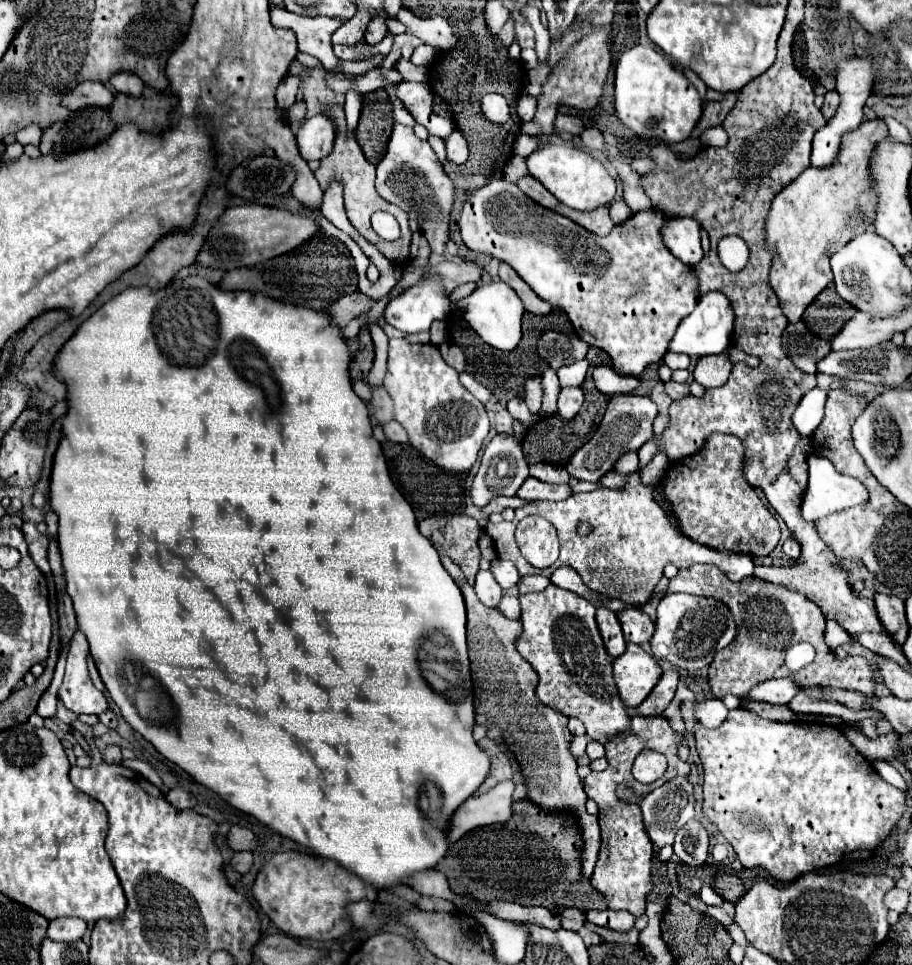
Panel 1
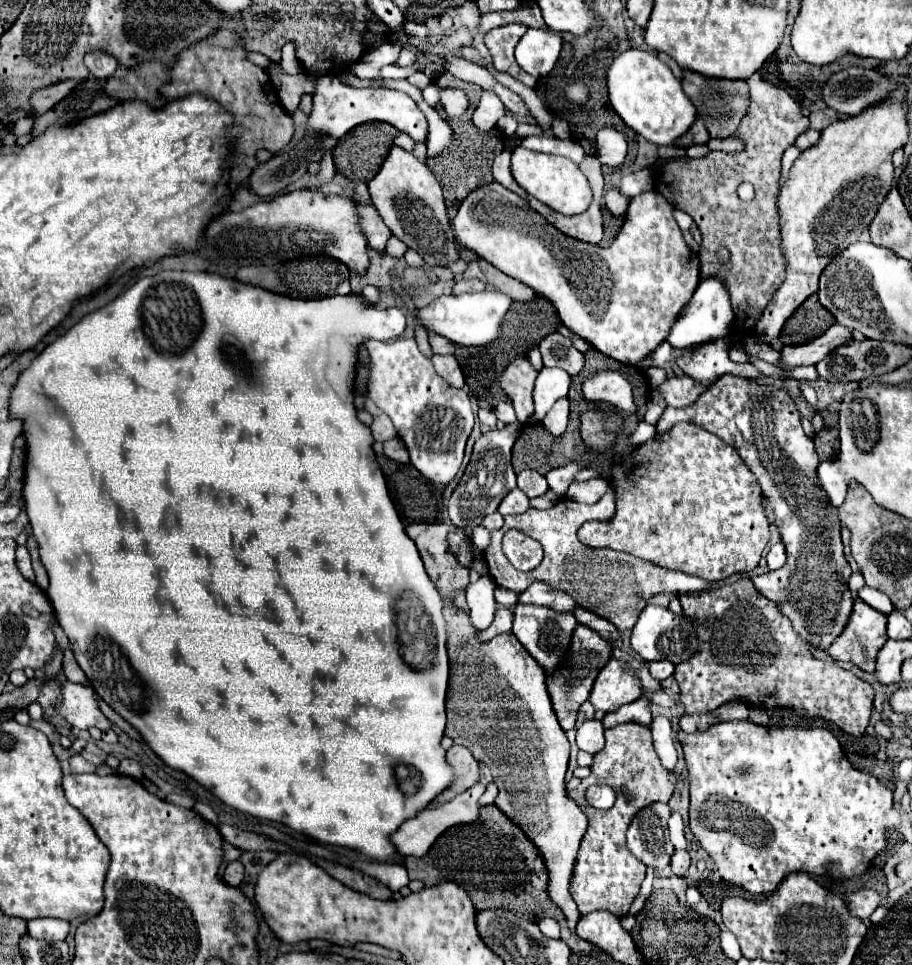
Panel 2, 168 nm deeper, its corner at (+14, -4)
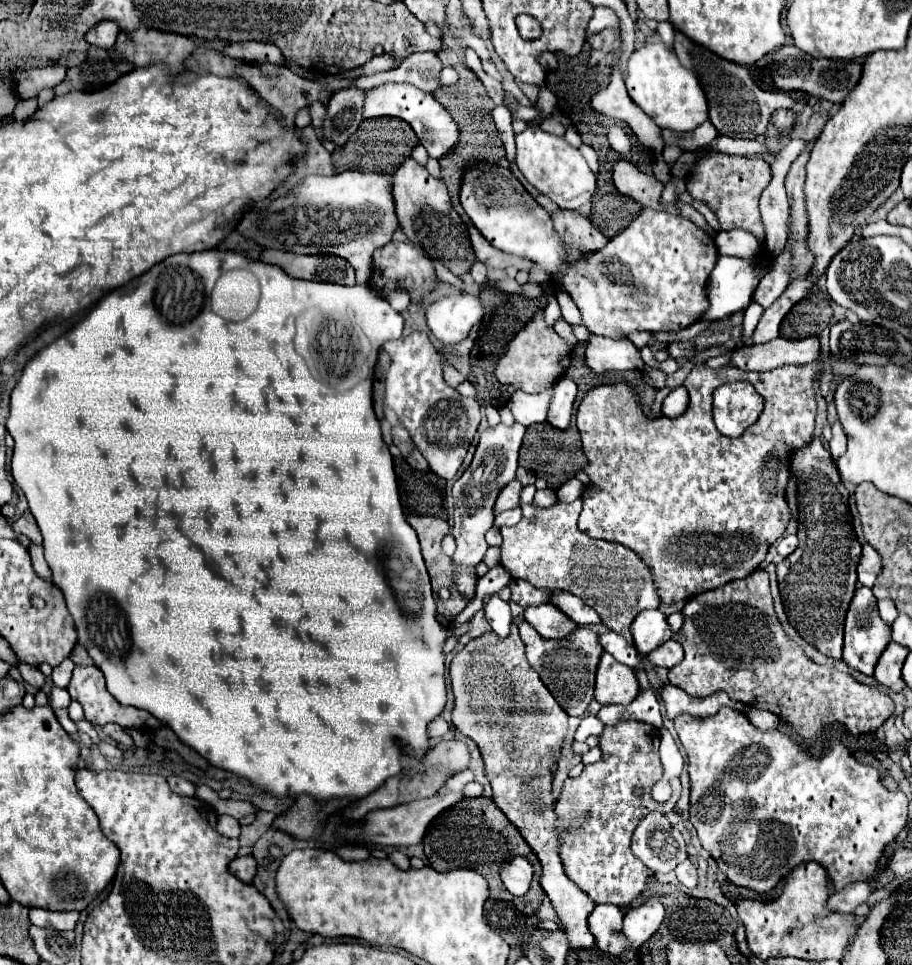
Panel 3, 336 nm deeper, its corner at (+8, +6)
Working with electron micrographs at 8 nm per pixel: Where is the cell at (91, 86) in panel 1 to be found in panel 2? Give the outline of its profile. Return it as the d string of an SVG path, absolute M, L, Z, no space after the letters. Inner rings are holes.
M61 81L57 85L49 85L45 89L35 91L31 95L31 105L35 113L43 115L49 109L53 109L61 99L65 99L65 95L69 95L69 91L73 91L73 87L77 87L77 81Z

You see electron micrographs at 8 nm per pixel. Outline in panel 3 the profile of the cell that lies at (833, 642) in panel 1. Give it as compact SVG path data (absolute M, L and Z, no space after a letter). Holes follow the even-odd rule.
M859 587L851 599L847 617L845 617L845 641L843 641L843 661L861 671L863 675L873 675L877 659L881 657L883 649L891 641L891 627L885 625L877 611L877 599L873 597L869 587Z

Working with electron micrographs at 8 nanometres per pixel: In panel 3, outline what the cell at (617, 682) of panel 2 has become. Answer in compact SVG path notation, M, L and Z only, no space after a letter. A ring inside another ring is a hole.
M609 653L597 665L595 699L601 705L629 705L639 695L639 683L631 667L619 663Z

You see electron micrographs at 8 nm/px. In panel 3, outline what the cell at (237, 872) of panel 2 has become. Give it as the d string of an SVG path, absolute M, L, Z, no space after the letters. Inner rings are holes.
M249 855L249 857L237 857L237 859L231 861L229 871L231 871L237 879L241 879L241 881L245 881L245 883L251 883L253 877L255 877L255 873L257 873L257 861L255 861L255 857L251 857L251 855Z

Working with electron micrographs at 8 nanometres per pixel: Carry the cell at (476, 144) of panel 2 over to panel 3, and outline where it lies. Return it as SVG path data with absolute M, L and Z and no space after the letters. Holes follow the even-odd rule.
M457 65L457 71L459 71L459 87L447 89L447 95L437 95L437 101L457 121L461 135L459 135L457 149L451 151L449 155L445 155L439 163L441 163L441 179L449 189L451 203L453 203L455 211L459 215L463 215L465 211L459 203L459 187L461 187L465 165L471 165L471 163L477 163L477 161L491 161L491 163L499 163L501 167L509 167L509 163L505 159L505 147L503 147L503 141L499 137L499 131L495 129L493 119L487 115L495 107L495 103L491 101L483 83L477 79L477 75L471 69L467 69L465 65Z

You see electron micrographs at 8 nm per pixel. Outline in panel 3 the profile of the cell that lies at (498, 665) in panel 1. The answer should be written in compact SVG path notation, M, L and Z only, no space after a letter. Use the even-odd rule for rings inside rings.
M515 625L507 639L491 633L469 641L453 659L449 675L455 693L453 725L477 743L485 763L485 777L493 789L493 801L519 829L531 851L535 851L543 869L539 885L567 933L569 949L593 947L595 941L587 927L587 917L595 909L595 903L565 875L557 853L559 839L555 837L557 815L553 811L549 773L559 763L553 759L553 751L567 737L567 713L563 713L539 675L529 667L525 645Z

